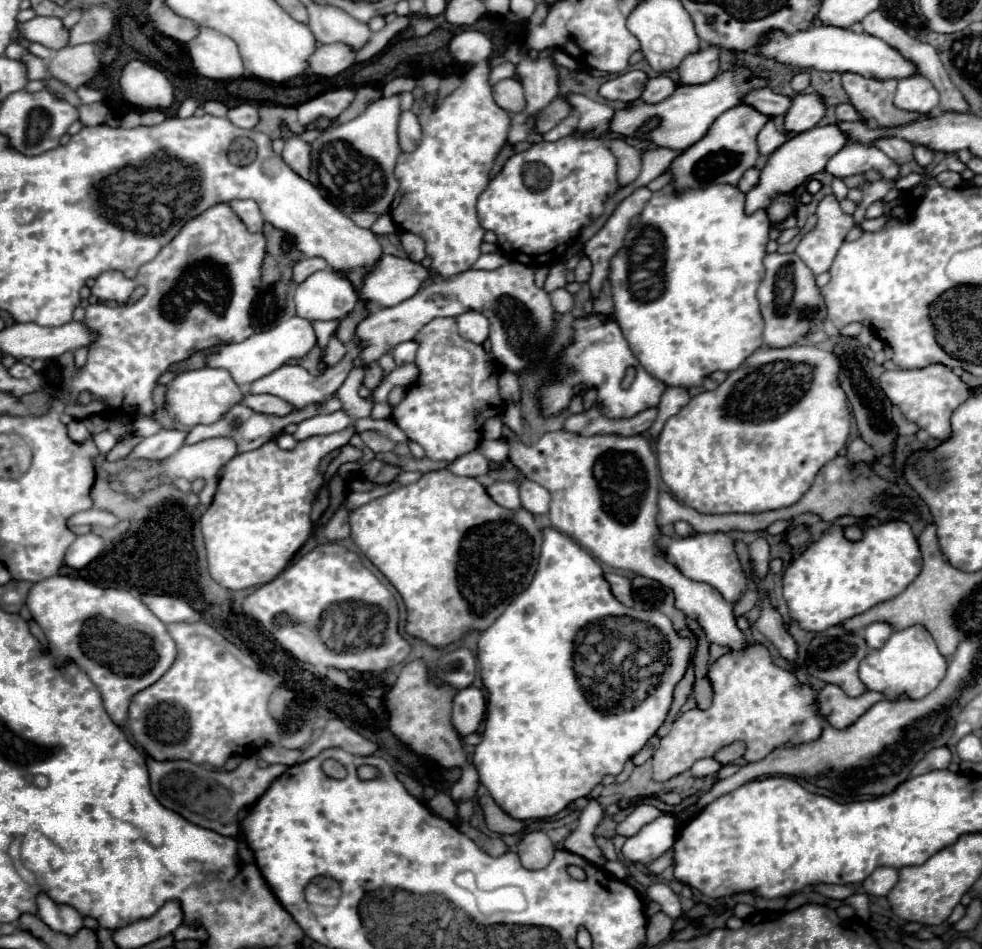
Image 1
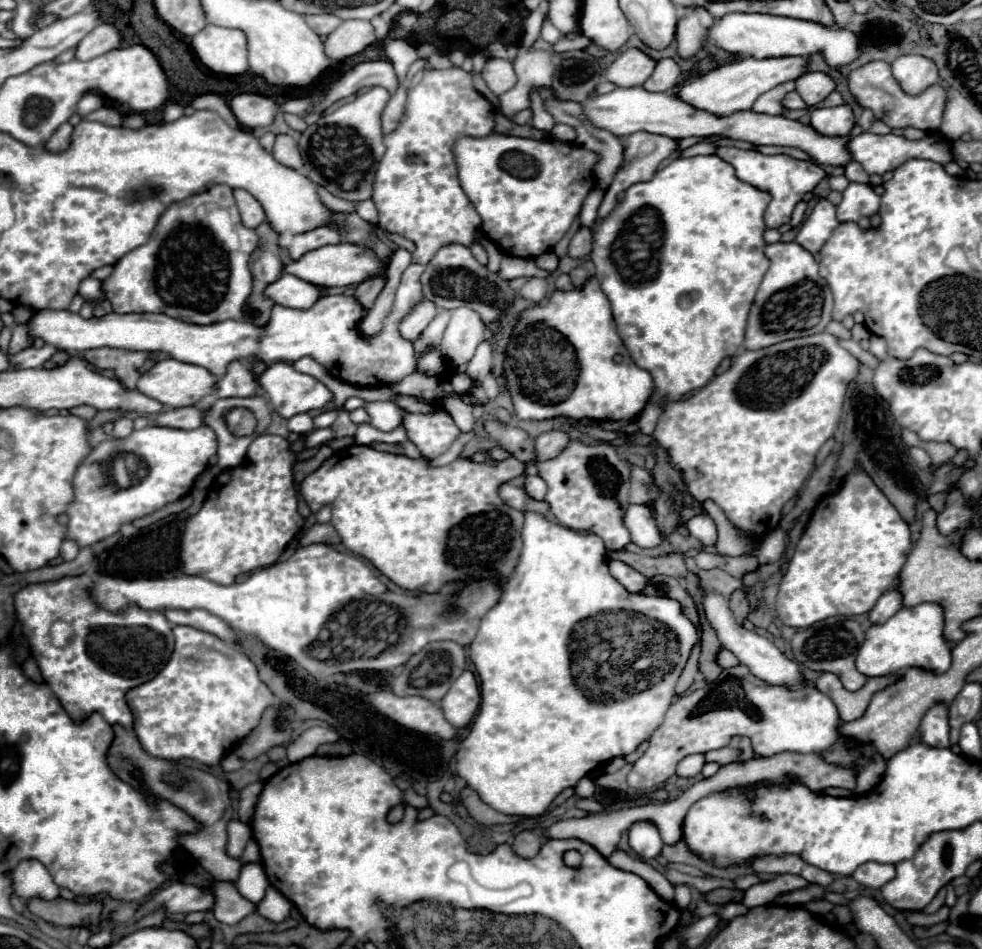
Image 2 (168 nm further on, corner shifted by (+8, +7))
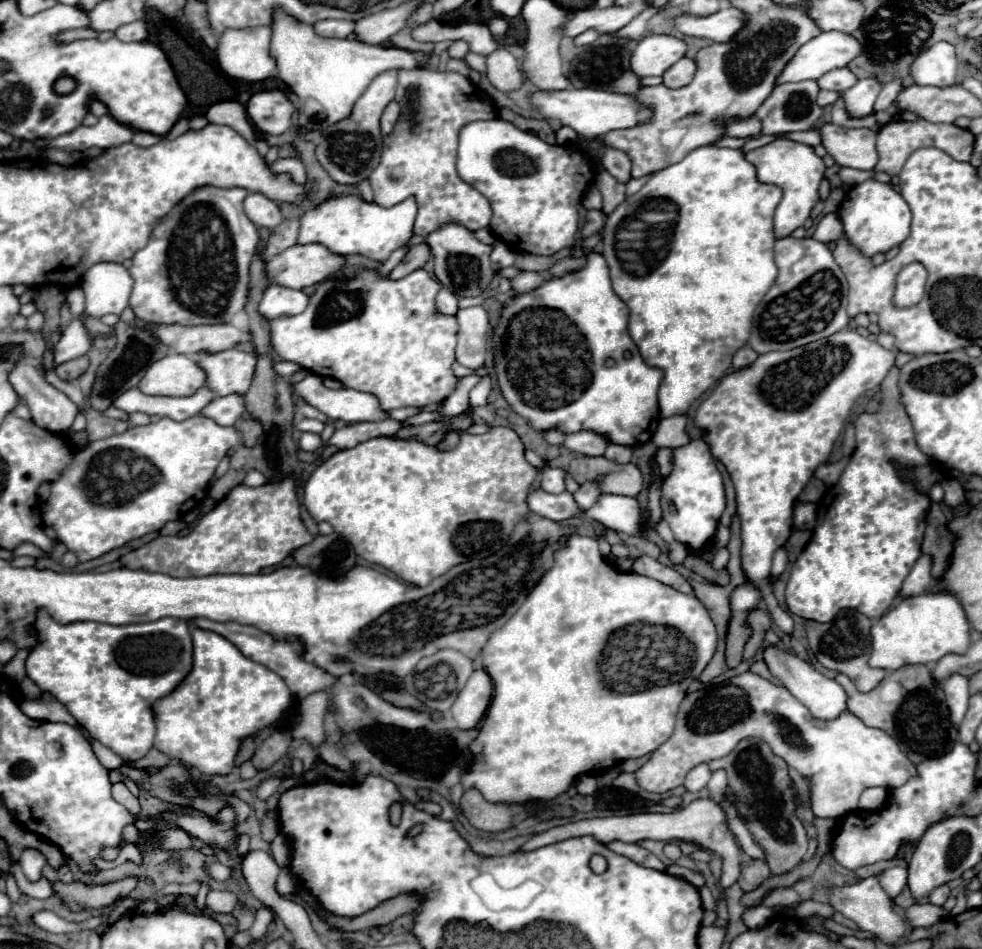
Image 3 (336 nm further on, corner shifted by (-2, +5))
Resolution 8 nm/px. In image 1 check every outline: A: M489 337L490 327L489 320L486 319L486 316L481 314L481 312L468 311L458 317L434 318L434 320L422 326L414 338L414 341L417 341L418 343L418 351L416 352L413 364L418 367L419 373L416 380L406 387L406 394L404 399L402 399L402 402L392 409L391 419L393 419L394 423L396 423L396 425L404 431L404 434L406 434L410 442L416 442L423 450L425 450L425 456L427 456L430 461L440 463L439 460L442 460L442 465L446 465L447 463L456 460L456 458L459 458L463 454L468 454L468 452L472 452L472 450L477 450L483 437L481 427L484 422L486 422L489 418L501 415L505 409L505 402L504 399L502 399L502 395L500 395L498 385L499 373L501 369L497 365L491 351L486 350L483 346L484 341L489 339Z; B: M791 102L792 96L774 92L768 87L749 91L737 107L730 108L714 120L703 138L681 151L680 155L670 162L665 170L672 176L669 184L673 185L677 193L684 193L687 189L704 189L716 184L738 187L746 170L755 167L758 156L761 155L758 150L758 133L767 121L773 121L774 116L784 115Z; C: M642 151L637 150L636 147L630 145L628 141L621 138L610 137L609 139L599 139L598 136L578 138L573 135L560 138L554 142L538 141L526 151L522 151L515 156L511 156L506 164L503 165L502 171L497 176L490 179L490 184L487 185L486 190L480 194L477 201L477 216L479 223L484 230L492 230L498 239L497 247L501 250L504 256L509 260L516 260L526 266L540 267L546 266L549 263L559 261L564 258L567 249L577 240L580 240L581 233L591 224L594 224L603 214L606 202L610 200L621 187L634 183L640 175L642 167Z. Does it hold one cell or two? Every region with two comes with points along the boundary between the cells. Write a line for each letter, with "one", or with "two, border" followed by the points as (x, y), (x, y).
A: two, border (456, 317), (457, 332), (463, 338), (482, 345)
B: two, border (743, 102), (753, 105), (759, 111), (772, 117)
C: two, border (606, 140), (606, 146), (616, 161), (616, 177), (621, 186)

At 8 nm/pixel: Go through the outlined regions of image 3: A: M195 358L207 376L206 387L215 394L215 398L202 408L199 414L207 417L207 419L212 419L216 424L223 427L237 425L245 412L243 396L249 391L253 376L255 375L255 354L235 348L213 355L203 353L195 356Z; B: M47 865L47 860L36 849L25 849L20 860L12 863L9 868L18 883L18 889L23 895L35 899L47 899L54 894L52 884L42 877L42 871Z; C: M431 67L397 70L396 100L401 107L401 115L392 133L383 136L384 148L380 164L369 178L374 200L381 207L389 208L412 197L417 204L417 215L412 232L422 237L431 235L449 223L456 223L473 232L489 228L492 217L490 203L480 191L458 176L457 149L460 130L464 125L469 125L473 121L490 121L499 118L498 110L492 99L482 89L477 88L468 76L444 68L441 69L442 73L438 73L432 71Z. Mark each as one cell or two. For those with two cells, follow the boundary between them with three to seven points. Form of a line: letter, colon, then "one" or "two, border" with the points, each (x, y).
A: two, border (215, 396), (232, 393), (242, 396)
B: two, border (16, 863), (29, 880), (34, 881), (42, 878)
C: one

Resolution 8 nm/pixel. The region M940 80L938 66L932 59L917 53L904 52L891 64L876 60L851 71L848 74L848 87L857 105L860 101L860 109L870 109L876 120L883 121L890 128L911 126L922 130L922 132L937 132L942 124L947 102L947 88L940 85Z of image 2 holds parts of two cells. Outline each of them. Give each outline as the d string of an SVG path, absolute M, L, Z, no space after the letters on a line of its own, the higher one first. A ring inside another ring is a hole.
M902 53L891 63L891 70L895 80L909 95L919 95L941 80L937 64L917 53Z
M872 61L848 74L849 91L860 109L867 108L873 112L876 120L883 121L891 128L914 127L922 132L937 132L943 121L947 102L947 88L937 83L930 85L919 95L909 95L892 75L891 64L885 61Z

